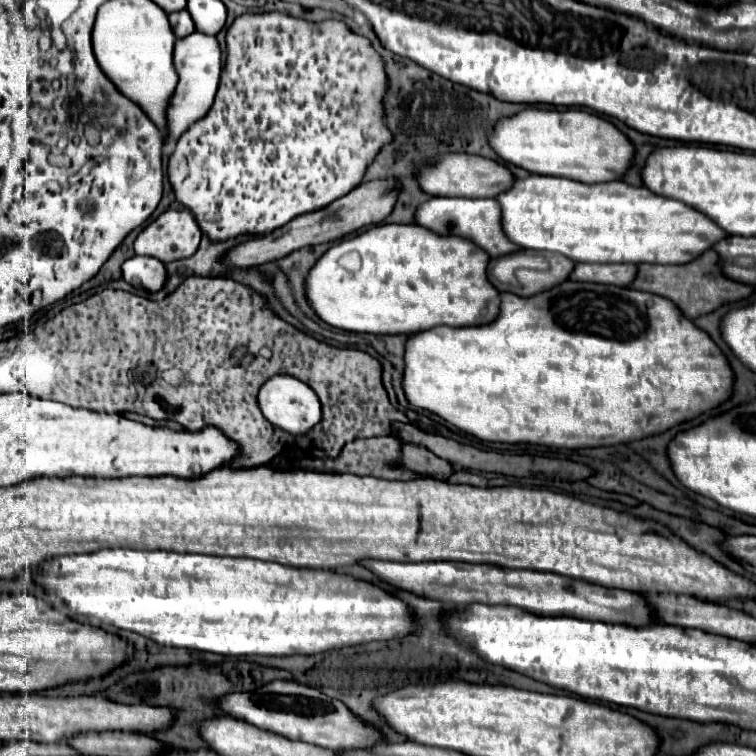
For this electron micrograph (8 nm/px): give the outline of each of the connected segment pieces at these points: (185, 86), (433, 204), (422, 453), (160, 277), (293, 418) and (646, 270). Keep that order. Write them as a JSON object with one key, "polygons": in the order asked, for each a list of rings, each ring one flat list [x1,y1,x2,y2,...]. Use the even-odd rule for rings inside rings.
{"polygons":[[[193,32,191,36,177,40,175,50,173,50,173,66,179,76,179,82,167,106,165,142,177,140,193,122,201,120,209,112,215,92,217,92,219,74,221,74,221,50,219,50,217,38,201,34,201,32]],[[433,198,419,206,417,210,417,224,441,234,441,236,461,236,475,244,479,244,483,250,489,252,491,258,501,258,507,254,513,254,521,250,517,244,513,244,501,226,501,206,495,198]],[[401,444,401,458,399,464,405,470,411,470,419,476,431,476,439,480,447,480,453,474,453,468,447,460,435,456,425,446,419,444]],[[133,256,123,264,123,278,135,286,149,292,159,292,167,282,165,264,149,256]],[[273,376,271,380,267,380,259,390,259,404,271,424,291,434,305,434,321,420,321,404,315,398,315,392,307,384,291,376]],[[707,250,703,256,699,256,697,260,689,262,689,264,683,264,683,266,641,264,639,274,637,274,635,282,631,284,631,288,669,298,683,310,683,314,687,314,691,320,695,320,699,316,705,316,705,314,717,310,723,304,749,298,755,290,753,286,747,286,747,284,741,284,741,282,735,282,735,280,723,276,723,270,721,270,717,258,719,256,715,250]]]}

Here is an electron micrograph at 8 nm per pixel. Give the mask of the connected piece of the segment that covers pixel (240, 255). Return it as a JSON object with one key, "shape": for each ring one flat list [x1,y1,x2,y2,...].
{"shape":[[395,178,363,182,357,188,353,188,347,196,343,196,343,198,335,200,333,204,329,204,327,208,323,208,319,212,297,216,293,222,285,224,283,228,277,228,271,234,259,236,259,238,249,240,249,242,243,242,241,246,233,248,225,256,225,262,233,264,233,266,259,266,259,264,265,264,265,262,285,258,285,256,289,256,291,252,295,252,299,248,315,246,315,244,323,244,323,242,333,242,337,238,343,238,351,232,363,228,363,226,379,224,393,212,393,206,397,202,399,192,401,192,401,184]]}

